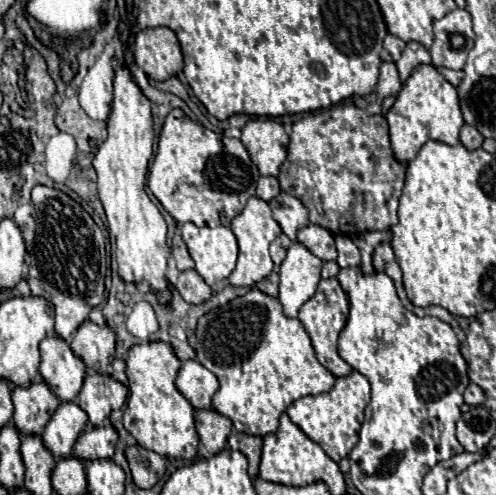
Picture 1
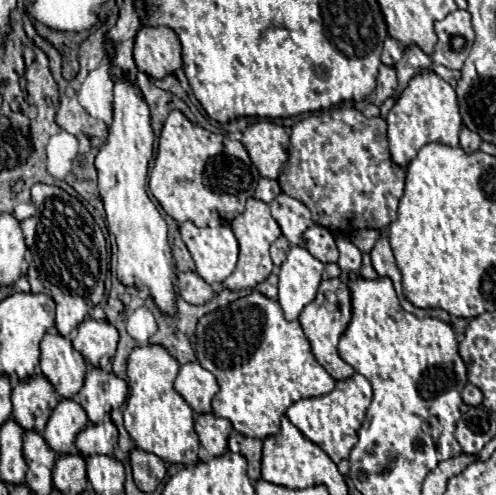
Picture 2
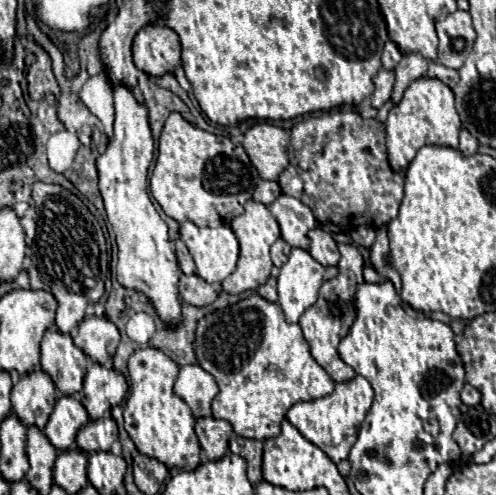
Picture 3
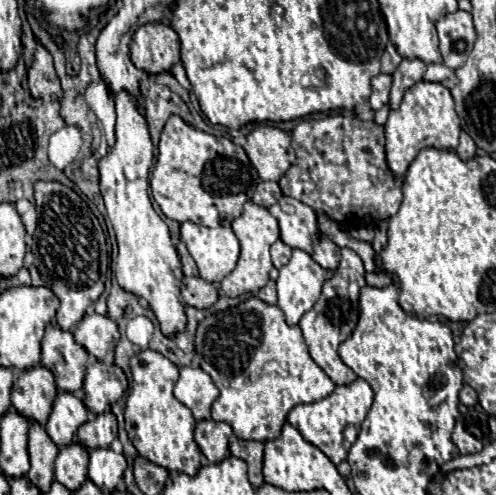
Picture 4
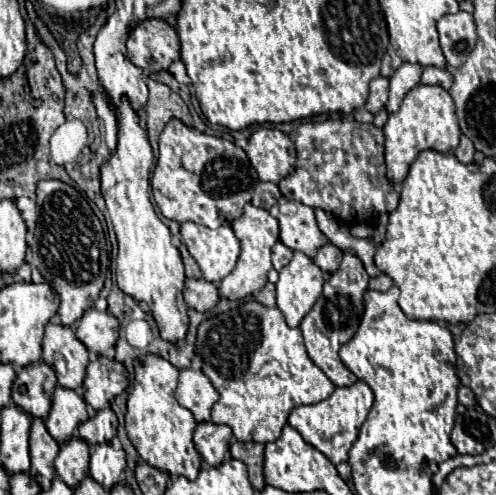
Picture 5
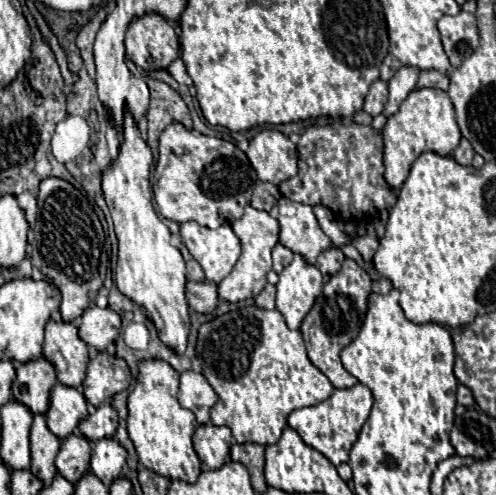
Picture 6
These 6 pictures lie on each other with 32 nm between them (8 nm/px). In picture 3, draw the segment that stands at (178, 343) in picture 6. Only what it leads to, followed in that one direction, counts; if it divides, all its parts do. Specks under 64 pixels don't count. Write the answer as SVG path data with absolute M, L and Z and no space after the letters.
M122 84L114 88L114 108L114 134L104 154L96 158L96 168L106 216L118 244L116 276L124 288L144 292L154 304L158 316L168 326L172 326L182 318L178 294L180 268L174 256L174 246L168 238L168 226L148 196L148 168L154 154L152 130L148 126L148 108L138 102L132 88Z

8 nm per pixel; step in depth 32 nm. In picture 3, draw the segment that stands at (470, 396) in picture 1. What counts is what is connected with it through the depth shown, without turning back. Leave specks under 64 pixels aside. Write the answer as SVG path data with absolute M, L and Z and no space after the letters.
M464 384L464 390L462 390L462 402L468 404L468 406L476 406L480 404L480 392L476 388L472 388L470 384Z

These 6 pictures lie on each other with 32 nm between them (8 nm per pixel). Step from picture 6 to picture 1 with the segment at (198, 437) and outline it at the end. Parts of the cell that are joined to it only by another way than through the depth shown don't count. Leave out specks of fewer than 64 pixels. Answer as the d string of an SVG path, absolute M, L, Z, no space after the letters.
M214 408L208 410L196 410L196 430L200 436L200 442L210 454L216 454L226 448L226 440L232 432L232 420L218 414Z

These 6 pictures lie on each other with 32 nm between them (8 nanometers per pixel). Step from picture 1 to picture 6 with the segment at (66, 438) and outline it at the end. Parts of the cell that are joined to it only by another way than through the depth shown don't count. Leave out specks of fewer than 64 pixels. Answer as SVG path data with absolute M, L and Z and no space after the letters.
M56 384L50 396L50 410L46 414L46 424L58 440L70 436L76 430L76 424L88 416L88 402L86 398L70 386Z

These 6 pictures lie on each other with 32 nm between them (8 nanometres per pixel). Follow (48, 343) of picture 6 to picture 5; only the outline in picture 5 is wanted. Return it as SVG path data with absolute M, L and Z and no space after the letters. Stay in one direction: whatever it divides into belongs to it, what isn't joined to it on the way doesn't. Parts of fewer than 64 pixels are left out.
M50 322L42 340L42 362L54 370L58 386L78 390L86 376L88 350L72 328Z

